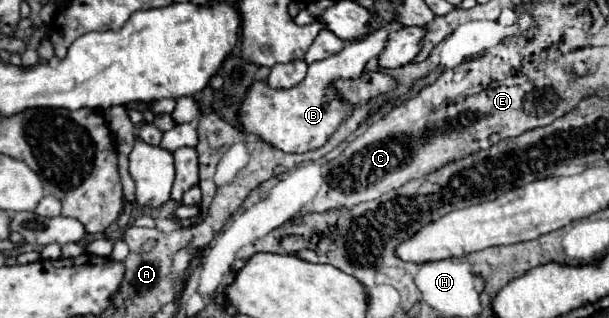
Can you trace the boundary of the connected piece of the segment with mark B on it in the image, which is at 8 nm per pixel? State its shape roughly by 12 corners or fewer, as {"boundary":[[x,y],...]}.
{"boundary":[[397,20],[313,62],[303,82],[247,90],[239,124],[285,152],[321,148],[349,106],[329,82],[357,78]]}

